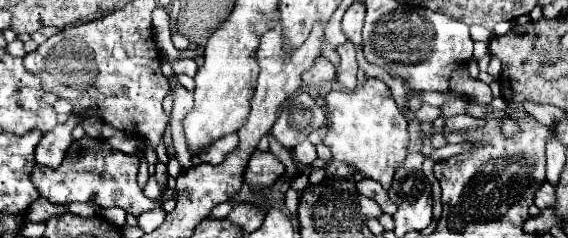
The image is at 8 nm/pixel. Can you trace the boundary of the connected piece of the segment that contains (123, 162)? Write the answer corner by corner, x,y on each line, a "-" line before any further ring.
106,150
102,172
70,170
70,168
66,168
66,160
64,160
64,164
60,168
56,168
56,170
52,170
52,168
38,168
38,164
36,164
34,172
32,172
32,182
36,184
40,196
44,196
46,200
50,200
52,204
68,206
72,202
90,202
92,200
92,204
96,204
100,208
120,206
128,214
140,216
142,212
148,212
148,210
152,210
156,206
162,206
166,200
176,198
178,196
178,188
168,188
162,198
150,200
138,188
138,182
136,182
138,164
140,164
138,156
128,156
128,154
122,154
118,150

